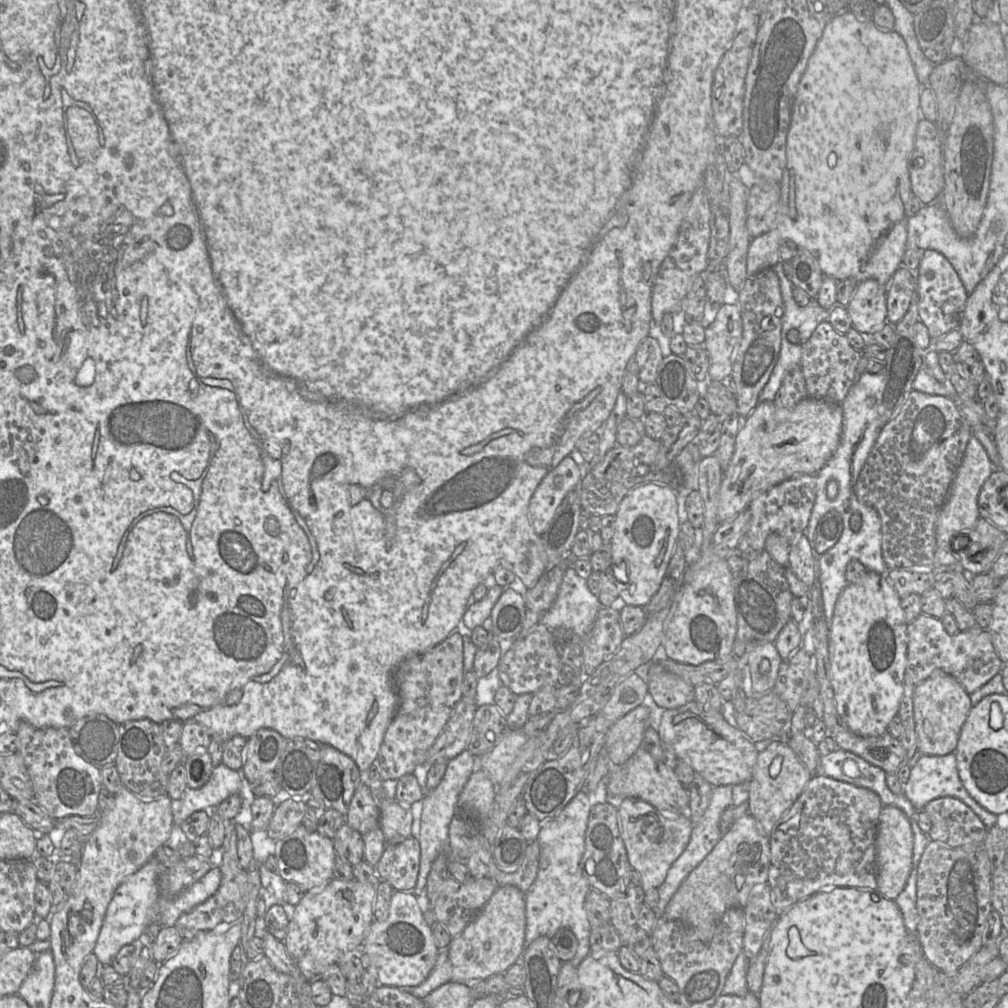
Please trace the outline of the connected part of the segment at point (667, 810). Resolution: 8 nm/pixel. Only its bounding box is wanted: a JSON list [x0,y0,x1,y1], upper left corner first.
[606,746,690,817]

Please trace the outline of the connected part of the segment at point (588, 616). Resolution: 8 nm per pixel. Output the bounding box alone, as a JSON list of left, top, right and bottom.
[540,566,601,639]

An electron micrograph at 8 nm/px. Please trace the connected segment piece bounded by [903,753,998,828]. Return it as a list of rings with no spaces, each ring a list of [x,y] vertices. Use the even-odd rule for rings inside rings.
[[[955,753],[944,756],[921,755],[916,765],[911,769],[909,780],[903,787],[903,794],[917,811],[923,811],[924,807],[936,798],[956,797],[972,809],[986,828],[998,823],[998,816],[979,805],[965,789],[959,777]]]

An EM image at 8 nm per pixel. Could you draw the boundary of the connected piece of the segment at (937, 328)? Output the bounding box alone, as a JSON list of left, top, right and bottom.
[916,250,968,338]

